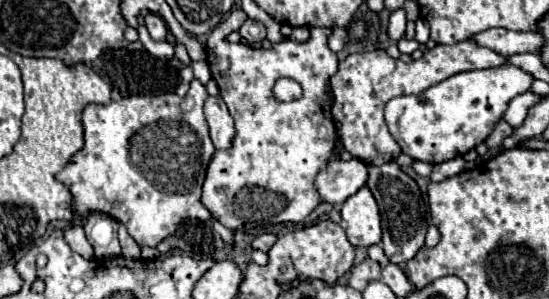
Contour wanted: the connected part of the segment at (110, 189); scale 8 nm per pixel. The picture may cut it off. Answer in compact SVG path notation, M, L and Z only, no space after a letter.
M194 79L186 97L178 97L176 93L130 95L108 105L88 105L82 113L84 147L72 157L70 165L58 173L58 179L70 187L78 213L88 215L90 211L100 211L112 215L128 227L128 233L140 247L156 247L162 239L172 237L184 219L208 221L210 213L200 203L200 193L216 149L210 141L202 111L206 97L206 87Z

